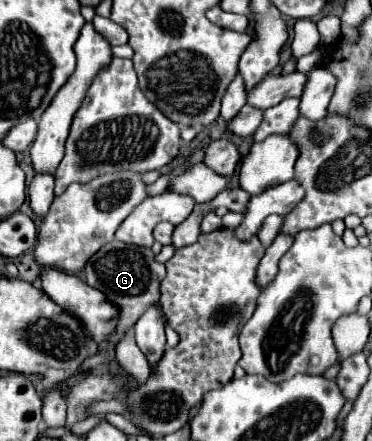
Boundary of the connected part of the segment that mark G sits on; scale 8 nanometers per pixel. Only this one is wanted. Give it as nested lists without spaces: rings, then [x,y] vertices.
[[[111,241],[101,251],[97,251],[85,267],[85,281],[87,285],[101,289],[109,301],[115,301],[119,307],[119,325],[115,335],[111,337],[113,343],[117,343],[131,325],[137,323],[141,313],[151,305],[159,301],[159,283],[165,277],[165,265],[155,261],[155,255],[147,247],[127,245],[119,241]]]

